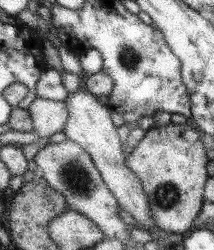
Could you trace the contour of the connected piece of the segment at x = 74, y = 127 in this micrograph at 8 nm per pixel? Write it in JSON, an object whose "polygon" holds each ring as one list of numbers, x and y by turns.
{"polygon":[[82,85,73,93,68,93,63,102,68,110,66,124,62,129,64,136,75,142,91,158,96,170,99,171,103,183,111,191,112,197,119,203,119,208,130,214,135,221,135,227,156,232,155,221,151,219,151,209,148,206,148,198,144,193,140,180,127,165,124,165,124,155,120,151,120,139,116,135,116,127,110,121,108,109,102,107,97,96,88,92]]}

